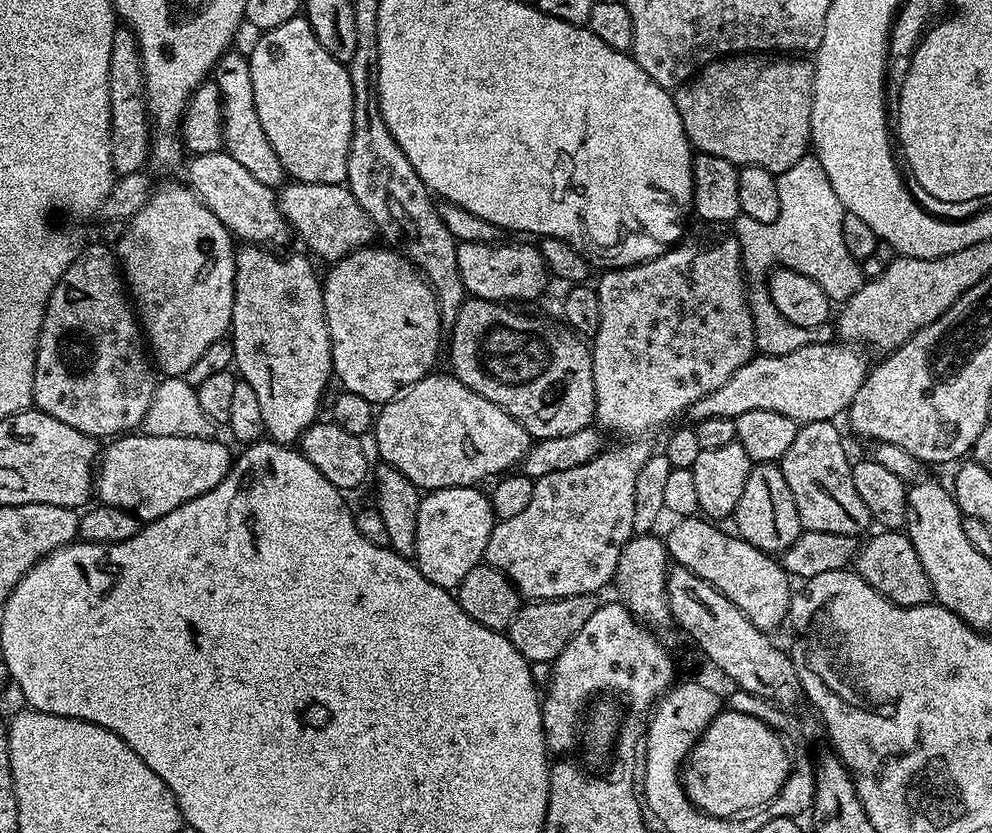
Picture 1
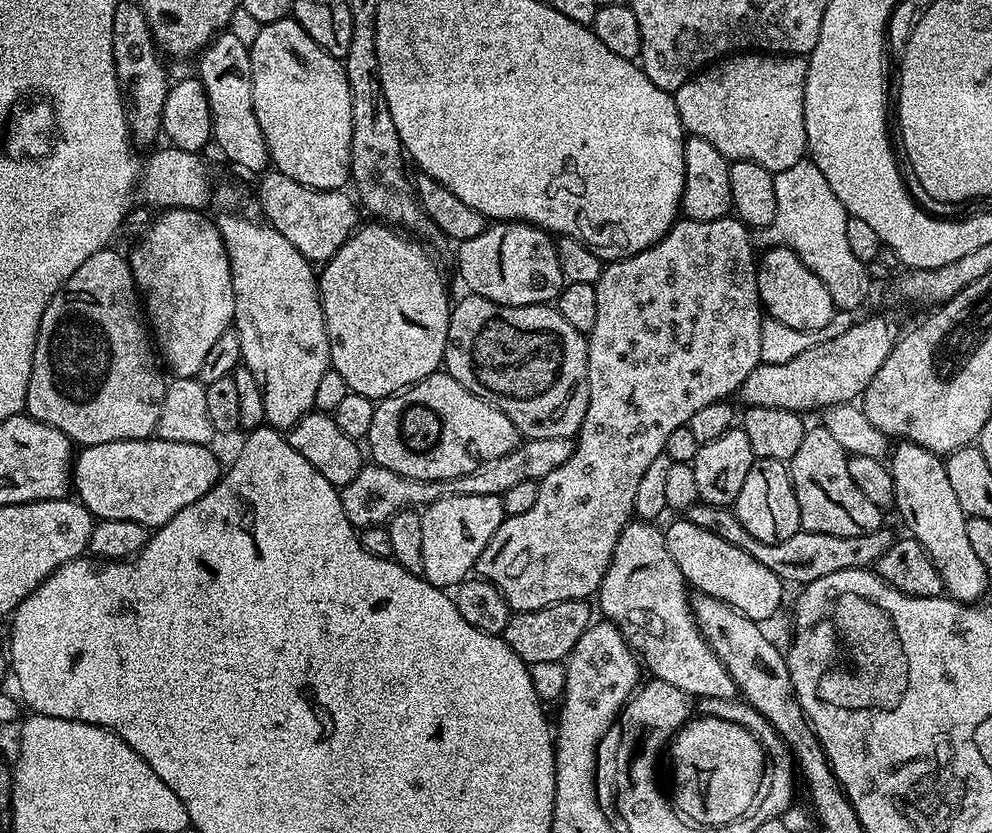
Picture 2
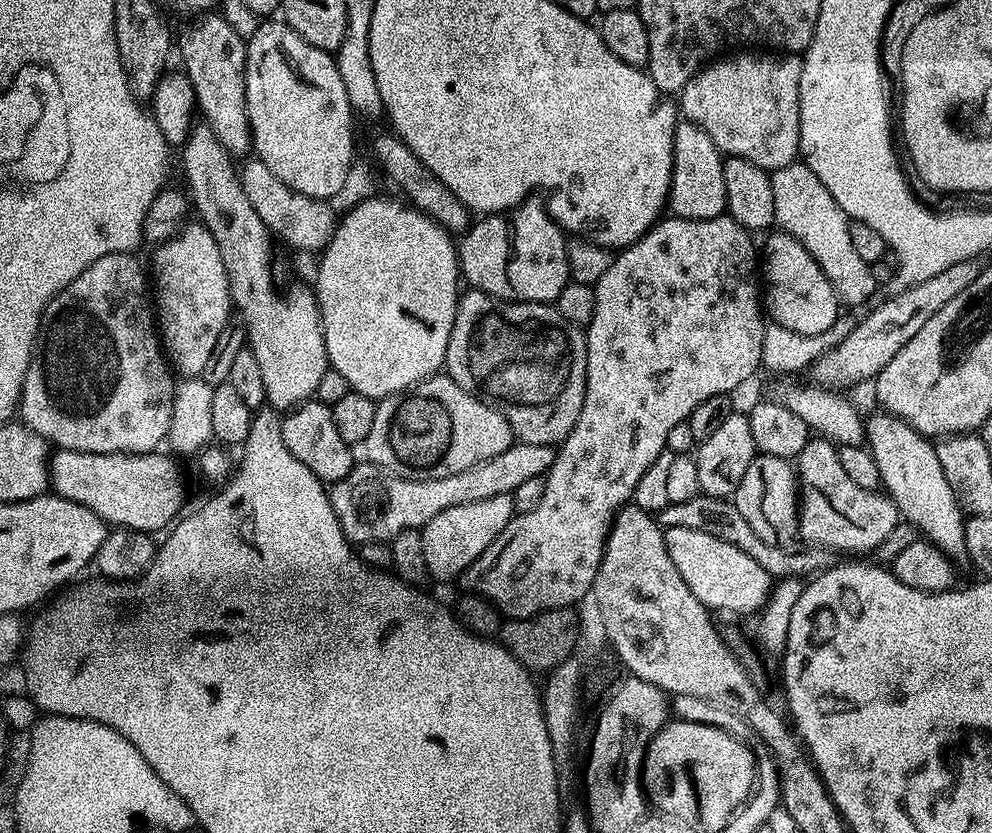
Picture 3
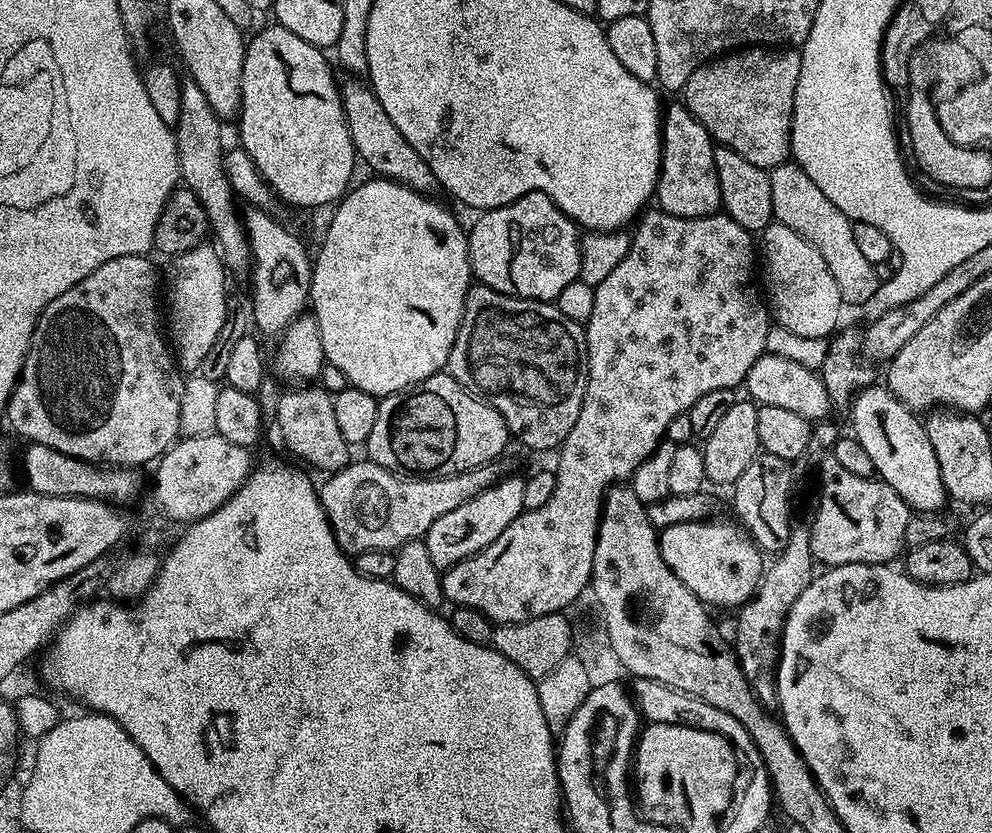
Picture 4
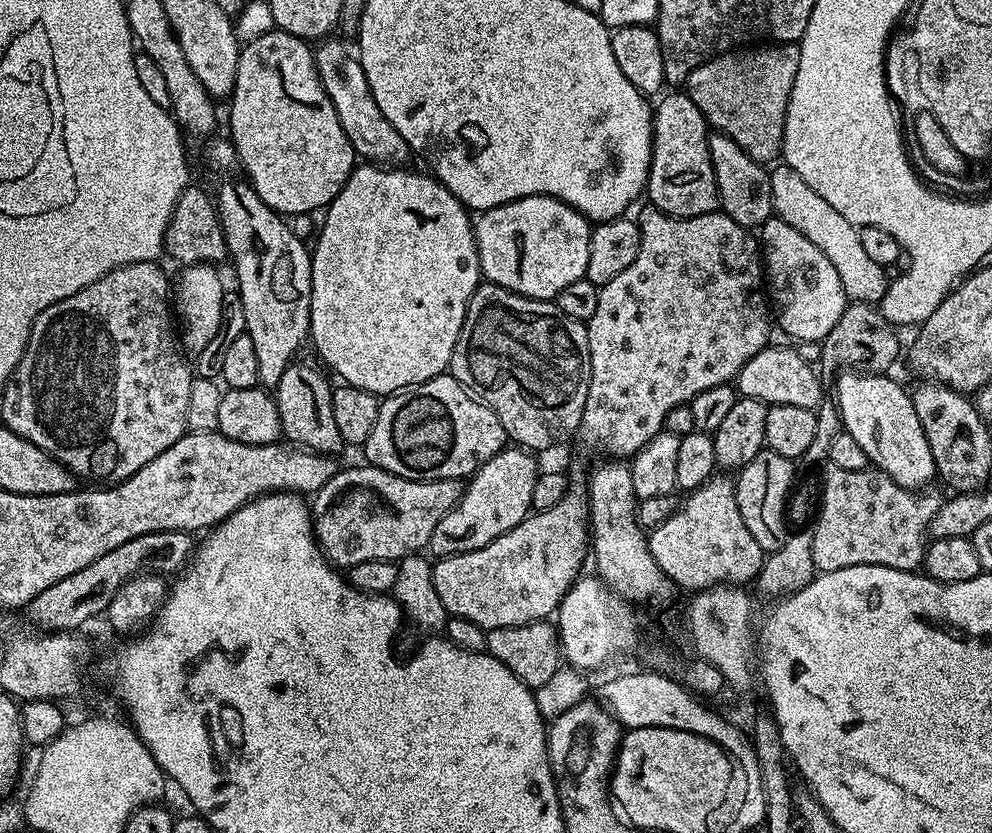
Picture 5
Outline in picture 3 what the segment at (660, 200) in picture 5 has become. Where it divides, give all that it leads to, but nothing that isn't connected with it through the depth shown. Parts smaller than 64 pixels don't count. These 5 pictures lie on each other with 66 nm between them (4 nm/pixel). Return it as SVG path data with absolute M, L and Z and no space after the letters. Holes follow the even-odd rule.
M681 119L674 134L674 154L672 155L672 177L668 186L667 207L671 215L687 220L709 220L725 215L726 182L722 175L725 157L718 146L694 122Z

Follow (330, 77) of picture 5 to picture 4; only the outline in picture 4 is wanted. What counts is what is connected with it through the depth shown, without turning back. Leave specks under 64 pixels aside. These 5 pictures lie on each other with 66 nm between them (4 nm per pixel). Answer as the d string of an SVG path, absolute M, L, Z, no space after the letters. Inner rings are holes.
M348 78L339 85L340 101L344 107L344 117L350 130L352 145L359 163L369 168L369 173L377 177L393 180L410 190L420 192L423 196L435 197L441 191L438 178L434 178L434 170L422 162L422 154L402 138L402 130L390 122L390 114L382 110L382 102L372 92L371 87L363 79ZM361 80L361 81L360 81ZM437 192L437 193L436 193Z

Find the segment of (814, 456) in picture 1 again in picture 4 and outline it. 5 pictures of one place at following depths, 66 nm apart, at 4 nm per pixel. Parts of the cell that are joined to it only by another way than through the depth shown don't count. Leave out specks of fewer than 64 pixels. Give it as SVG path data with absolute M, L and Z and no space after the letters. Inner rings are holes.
M824 454L820 460L820 501L816 504L816 517L810 520L812 559L833 568L843 564L888 564L895 561L892 559L899 554L900 548L902 552L905 547L906 524L912 515L912 509L897 492L886 490L883 480L850 474L842 462Z

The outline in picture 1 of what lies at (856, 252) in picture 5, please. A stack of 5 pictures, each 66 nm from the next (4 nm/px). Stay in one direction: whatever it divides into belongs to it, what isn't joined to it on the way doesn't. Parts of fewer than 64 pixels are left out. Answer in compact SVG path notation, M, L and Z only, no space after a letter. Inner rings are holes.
M806 154L790 170L779 173L778 202L782 202L782 210L774 222L754 222L754 218L739 215L734 221L734 235L740 244L740 258L744 261L744 275L749 281L763 285L766 277L773 268L789 268L798 274L806 274L806 278L814 278L818 286L827 294L829 301L843 302L852 297L865 278L860 273L860 261L850 258L850 250L842 239L842 218L845 210L842 202L838 202L838 194L834 194L834 186L830 186L830 178L826 178L826 170L822 170L815 155Z

